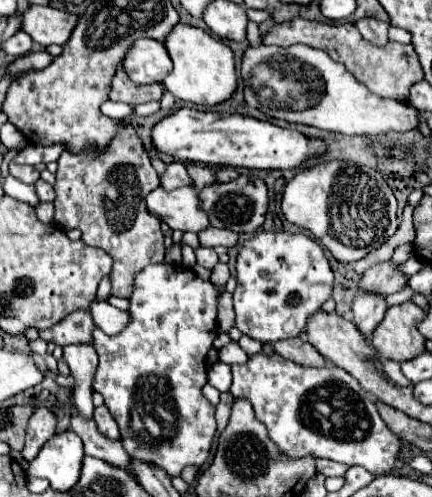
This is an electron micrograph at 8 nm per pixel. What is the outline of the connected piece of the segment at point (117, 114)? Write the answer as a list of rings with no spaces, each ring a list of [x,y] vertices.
[[[118,101],[102,103],[102,111],[112,119],[128,119],[132,115],[132,107],[128,103],[118,103]]]

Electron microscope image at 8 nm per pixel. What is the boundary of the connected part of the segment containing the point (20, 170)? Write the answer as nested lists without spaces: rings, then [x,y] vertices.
[[[10,163],[10,175],[14,175],[16,179],[20,179],[22,183],[28,183],[28,185],[32,185],[36,179],[40,179],[40,173],[32,165],[18,165],[18,163]]]

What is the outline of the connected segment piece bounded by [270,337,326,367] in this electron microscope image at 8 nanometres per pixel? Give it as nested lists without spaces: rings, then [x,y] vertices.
[[[294,337],[294,339],[284,339],[284,341],[274,341],[270,343],[274,351],[298,365],[310,365],[310,367],[324,367],[326,361],[322,355],[304,339]]]

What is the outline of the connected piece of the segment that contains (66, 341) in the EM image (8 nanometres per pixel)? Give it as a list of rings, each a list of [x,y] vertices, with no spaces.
[[[74,311],[70,317],[54,325],[52,329],[38,331],[40,339],[56,341],[56,345],[74,345],[74,343],[92,343],[94,321],[88,311]]]

